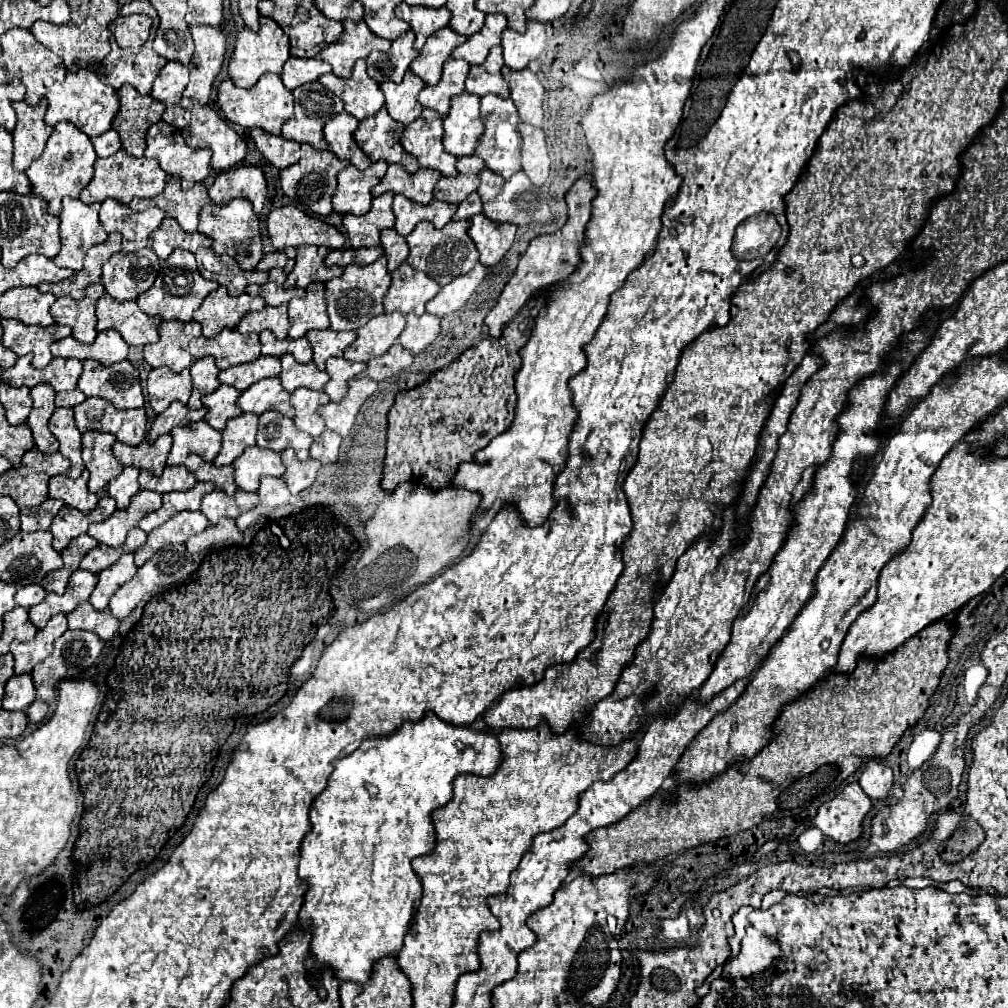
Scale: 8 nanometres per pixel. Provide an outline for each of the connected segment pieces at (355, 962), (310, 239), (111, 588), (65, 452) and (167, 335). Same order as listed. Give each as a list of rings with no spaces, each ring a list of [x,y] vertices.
[[[427,713],[419,723],[403,723],[399,731],[387,735],[387,737],[371,737],[365,739],[357,751],[353,751],[351,755],[337,759],[333,763],[335,771],[329,777],[327,789],[315,797],[313,807],[311,807],[311,831],[305,835],[303,843],[301,843],[301,863],[299,863],[299,877],[303,881],[309,883],[309,889],[305,893],[305,903],[299,911],[299,925],[303,929],[311,929],[313,939],[311,939],[311,959],[305,961],[305,967],[309,971],[313,971],[315,977],[319,977],[319,971],[323,965],[329,965],[335,971],[335,977],[341,981],[357,981],[357,983],[365,983],[371,977],[371,969],[373,963],[379,961],[385,955],[397,955],[399,949],[403,947],[403,937],[409,929],[409,923],[413,919],[413,913],[419,907],[421,901],[421,879],[413,873],[411,861],[419,855],[431,853],[433,845],[435,845],[435,829],[433,829],[433,821],[431,821],[431,813],[443,805],[447,805],[447,801],[453,797],[453,779],[461,773],[473,773],[473,775],[491,775],[495,773],[495,769],[499,767],[499,761],[503,761],[503,755],[499,751],[499,741],[495,735],[491,735],[489,731],[477,731],[471,727],[455,727],[451,723],[441,721],[435,713]]]
[[[279,207],[267,217],[267,231],[275,249],[299,247],[299,245],[325,245],[339,249],[345,237],[331,225],[303,213],[297,207]]]
[[[125,553],[119,557],[117,563],[113,563],[111,567],[107,567],[105,571],[99,573],[99,581],[89,597],[89,603],[101,611],[109,605],[111,595],[123,585],[127,583],[133,575],[137,573],[137,565],[133,563],[133,553]]]
[[[71,407],[57,409],[49,421],[49,429],[61,443],[59,453],[71,461],[69,477],[77,479],[83,473],[85,465],[81,459],[81,431],[75,425],[73,409]]]
[[[161,321],[161,339],[153,345],[143,347],[143,357],[151,367],[169,367],[183,371],[191,367],[190,341],[201,336],[201,325],[195,321]]]

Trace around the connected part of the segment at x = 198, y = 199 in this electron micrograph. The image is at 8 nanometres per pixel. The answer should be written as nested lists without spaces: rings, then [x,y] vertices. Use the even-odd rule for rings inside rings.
[[[169,179],[163,193],[151,199],[153,205],[161,207],[169,217],[177,219],[179,225],[187,231],[193,233],[197,231],[197,221],[199,221],[199,211],[203,205],[213,203],[207,189],[203,185],[195,185],[193,189],[183,191],[177,179]]]

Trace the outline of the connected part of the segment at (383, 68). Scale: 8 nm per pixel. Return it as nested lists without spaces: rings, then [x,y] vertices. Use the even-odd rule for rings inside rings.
[[[407,31],[399,39],[393,41],[393,45],[387,53],[373,51],[367,57],[369,77],[375,79],[377,83],[383,83],[383,81],[399,83],[399,81],[403,81],[403,75],[407,73],[411,61],[419,57],[419,51],[413,47],[413,41],[415,41],[415,33]]]

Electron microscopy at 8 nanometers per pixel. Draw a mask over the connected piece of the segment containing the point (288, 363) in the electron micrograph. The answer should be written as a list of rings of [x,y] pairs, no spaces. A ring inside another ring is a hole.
[[[291,353],[281,357],[281,365],[283,365],[283,371],[279,377],[283,387],[289,393],[293,393],[297,387],[309,387],[309,389],[321,391],[323,385],[329,381],[329,375],[325,371],[319,371],[313,361],[301,365],[291,357]]]

